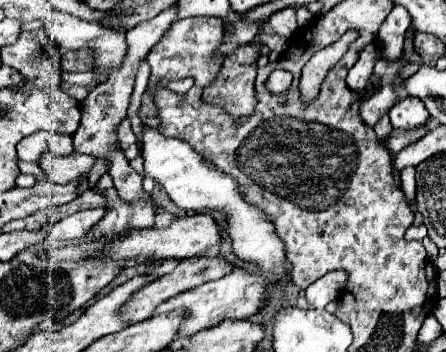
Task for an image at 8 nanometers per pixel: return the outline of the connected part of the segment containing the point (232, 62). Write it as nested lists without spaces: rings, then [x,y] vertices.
[[[247,45],[225,59],[221,71],[209,87],[203,89],[203,101],[223,107],[233,117],[247,117],[255,107],[255,75],[259,45]]]

